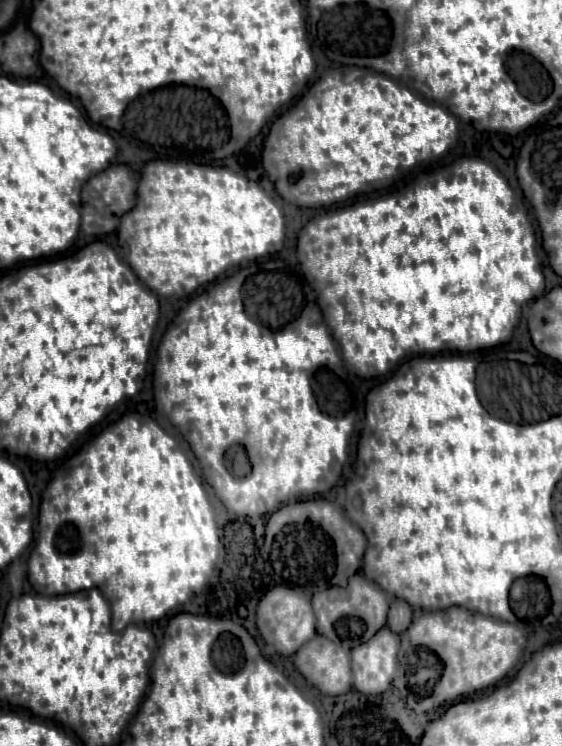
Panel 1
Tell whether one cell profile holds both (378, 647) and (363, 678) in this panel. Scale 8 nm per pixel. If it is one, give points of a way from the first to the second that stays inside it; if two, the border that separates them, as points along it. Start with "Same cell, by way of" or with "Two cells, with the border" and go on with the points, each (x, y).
Same cell, by way of (371, 663)

